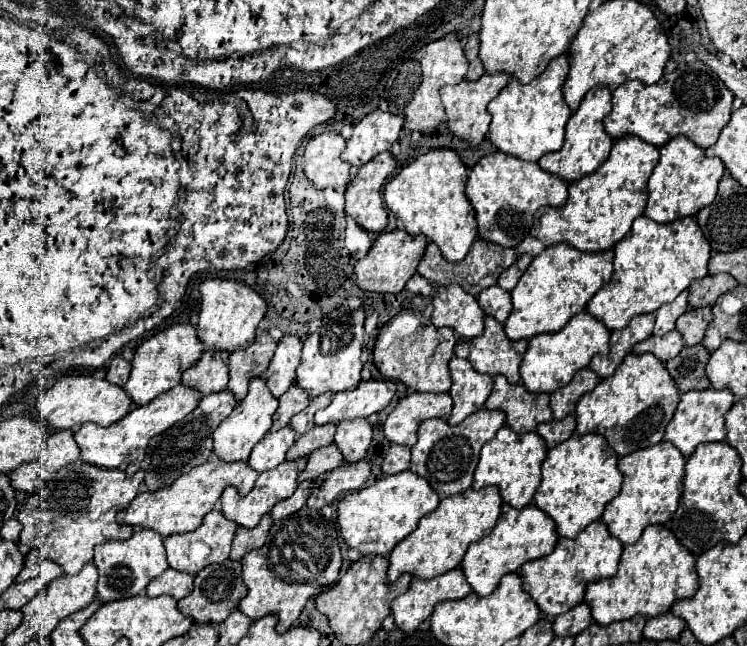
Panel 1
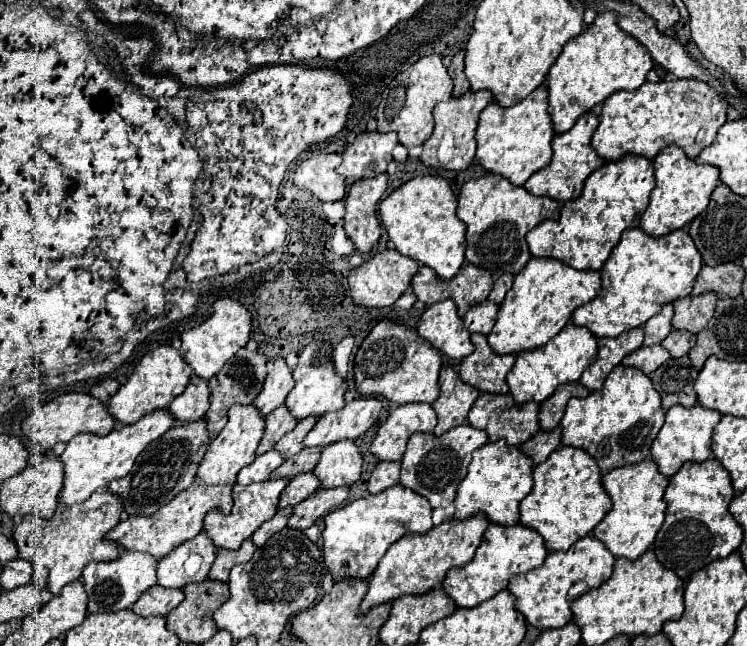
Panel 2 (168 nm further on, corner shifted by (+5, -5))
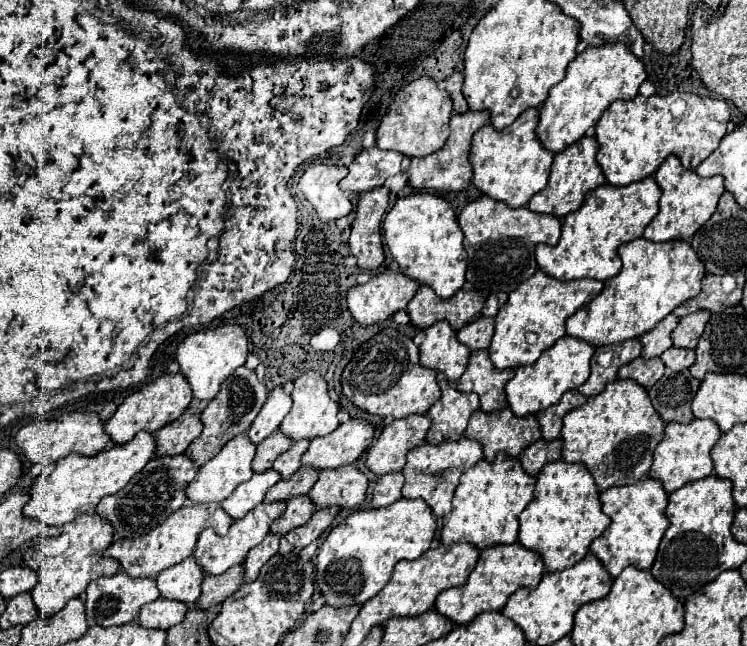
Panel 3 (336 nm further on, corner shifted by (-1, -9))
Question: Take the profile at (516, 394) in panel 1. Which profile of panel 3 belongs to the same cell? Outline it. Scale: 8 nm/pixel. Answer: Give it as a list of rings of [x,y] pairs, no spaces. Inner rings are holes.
[[[504,408],[504,410],[498,410],[490,414],[482,414],[482,410],[476,410],[472,416],[470,416],[470,422],[468,422],[468,428],[466,428],[466,438],[474,438],[478,442],[482,442],[484,446],[484,456],[488,462],[492,462],[500,452],[506,452],[508,456],[520,456],[520,452],[530,446],[532,442],[540,440],[540,424],[536,420],[534,414],[528,414],[528,416],[514,416],[514,412],[510,408]]]

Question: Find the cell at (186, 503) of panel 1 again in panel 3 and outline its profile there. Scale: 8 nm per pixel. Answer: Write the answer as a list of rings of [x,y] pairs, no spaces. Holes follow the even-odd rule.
[[[216,502],[216,504],[200,504],[200,506],[182,506],[180,510],[176,510],[174,514],[168,516],[168,520],[164,520],[160,526],[156,526],[152,532],[140,536],[140,538],[120,538],[116,542],[112,542],[102,554],[110,556],[110,558],[118,558],[122,568],[130,574],[130,576],[140,576],[140,578],[154,578],[158,576],[158,572],[182,562],[182,558],[192,556],[192,550],[196,548],[196,540],[198,534],[204,528],[214,528],[216,534],[228,534],[232,526],[232,518],[228,518],[228,514],[224,514],[224,508]]]

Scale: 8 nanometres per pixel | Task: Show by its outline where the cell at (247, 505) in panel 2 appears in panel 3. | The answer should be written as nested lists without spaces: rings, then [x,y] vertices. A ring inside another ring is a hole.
[[[262,502],[260,506],[252,508],[244,518],[236,520],[230,526],[230,532],[226,536],[218,536],[214,530],[204,530],[198,538],[196,550],[194,550],[194,558],[196,562],[204,568],[206,574],[224,574],[228,568],[232,568],[234,564],[244,562],[246,554],[250,548],[254,548],[270,530],[270,524],[286,510],[286,502]]]

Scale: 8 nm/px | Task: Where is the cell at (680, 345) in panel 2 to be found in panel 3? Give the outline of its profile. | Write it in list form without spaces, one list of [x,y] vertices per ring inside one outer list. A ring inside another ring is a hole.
[[[672,346],[672,348],[668,348],[660,358],[664,360],[664,364],[666,364],[670,370],[680,372],[682,368],[690,368],[690,366],[694,364],[696,352],[694,352],[694,350],[684,350],[684,348]]]

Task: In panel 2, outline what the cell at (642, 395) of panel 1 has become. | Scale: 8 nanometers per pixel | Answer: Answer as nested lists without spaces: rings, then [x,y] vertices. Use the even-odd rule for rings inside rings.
[[[616,366],[604,380],[602,390],[590,392],[588,398],[572,398],[560,420],[562,444],[586,450],[598,462],[602,474],[646,460],[662,424],[664,410],[650,378],[626,366]]]

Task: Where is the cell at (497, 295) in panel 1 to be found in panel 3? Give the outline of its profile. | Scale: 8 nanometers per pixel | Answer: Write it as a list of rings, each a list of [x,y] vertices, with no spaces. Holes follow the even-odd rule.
[[[478,318],[474,322],[470,322],[468,326],[460,328],[456,332],[458,340],[464,342],[470,350],[480,350],[480,348],[488,348],[490,340],[494,334],[494,318]]]

